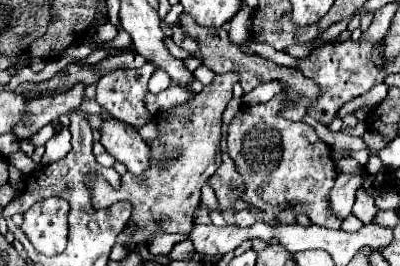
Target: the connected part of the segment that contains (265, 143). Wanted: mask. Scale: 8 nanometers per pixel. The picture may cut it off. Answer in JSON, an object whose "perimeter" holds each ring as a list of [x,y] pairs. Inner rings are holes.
{"perimeter":[[[279,92],[265,104],[241,106],[229,124],[229,154],[245,178],[243,200],[263,210],[267,214],[267,224],[275,224],[275,214],[283,208],[295,206],[297,214],[305,212],[313,224],[341,228],[343,220],[329,212],[329,190],[337,176],[331,160],[331,148],[309,124],[291,122],[279,116],[279,108],[283,108],[283,104],[289,104],[287,92]]]}

